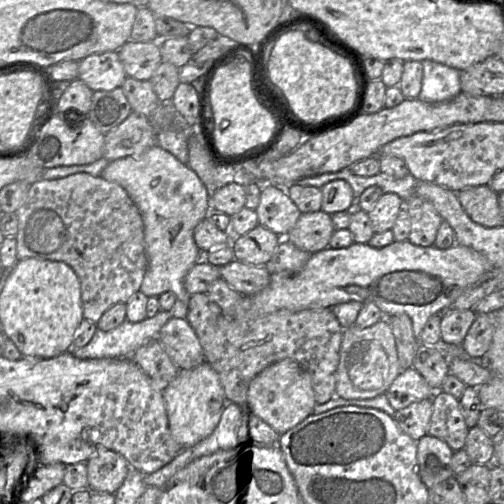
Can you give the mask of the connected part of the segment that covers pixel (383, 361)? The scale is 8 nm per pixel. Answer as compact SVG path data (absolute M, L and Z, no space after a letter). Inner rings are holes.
M387 318L366 328L353 324L344 329L336 372L335 396L344 399L370 399L385 394L401 371L395 337Z

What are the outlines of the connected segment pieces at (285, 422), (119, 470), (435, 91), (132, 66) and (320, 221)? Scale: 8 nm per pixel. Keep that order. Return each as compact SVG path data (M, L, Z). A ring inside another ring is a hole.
M285 358L272 363L254 377L249 385L247 411L261 418L280 435L311 415L315 405L311 375L294 359Z
M100 449L86 463L88 488L92 492L115 494L130 470L120 453Z
M423 60L422 88L417 99L436 103L450 100L461 93L461 71L444 64Z
M129 40L117 52L126 76L139 81L148 81L163 61L159 41L137 43Z
M324 211L302 213L284 239L310 254L329 247L335 231L331 215Z

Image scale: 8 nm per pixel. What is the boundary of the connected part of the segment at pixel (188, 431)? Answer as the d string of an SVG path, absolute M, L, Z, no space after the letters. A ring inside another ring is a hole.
M206 361L193 369L180 369L172 381L161 387L169 429L182 450L213 432L228 403L218 374Z

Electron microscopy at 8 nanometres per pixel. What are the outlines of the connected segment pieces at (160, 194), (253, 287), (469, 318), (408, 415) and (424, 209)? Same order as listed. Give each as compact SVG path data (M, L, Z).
M157 144L141 155L109 162L100 177L120 185L142 215L147 270L139 291L148 298L173 292L176 296L171 310L173 317L185 319L191 295L185 288L184 280L191 268L202 259L203 254L193 235L195 227L211 212L209 189L187 164L181 163Z
M237 260L219 267L220 277L243 296L253 296L265 289L270 282L266 266L248 265Z
M447 309L439 315L441 316L441 343L461 345L477 313L473 309Z
M423 399L397 410L394 420L404 433L418 441L428 432L432 411L432 399Z
M413 195L405 201L405 208L411 221L408 240L418 246L433 246L443 221L433 204L422 197Z

